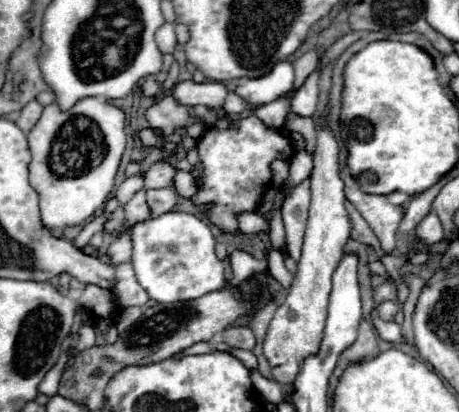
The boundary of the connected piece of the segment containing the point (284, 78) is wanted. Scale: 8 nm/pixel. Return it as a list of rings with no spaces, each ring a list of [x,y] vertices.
[[[280,61],[268,75],[260,79],[240,79],[236,95],[240,95],[248,109],[272,103],[294,87],[294,63]]]

